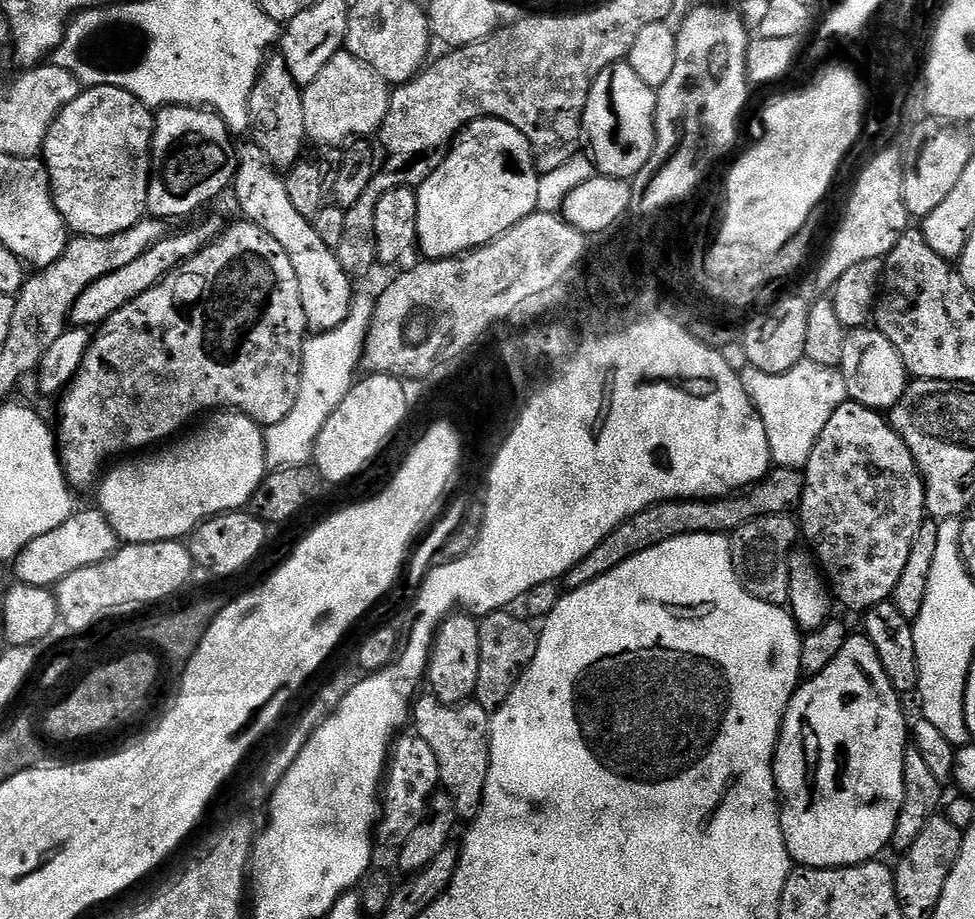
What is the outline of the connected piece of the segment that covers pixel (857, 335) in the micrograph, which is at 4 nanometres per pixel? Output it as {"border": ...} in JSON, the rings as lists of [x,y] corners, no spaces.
{"border":[[[872,326],[849,331],[846,346],[842,346],[842,362],[838,370],[844,375],[848,400],[877,410],[892,409],[910,383],[908,367],[902,362],[898,350],[890,346],[890,338],[886,338]]]}

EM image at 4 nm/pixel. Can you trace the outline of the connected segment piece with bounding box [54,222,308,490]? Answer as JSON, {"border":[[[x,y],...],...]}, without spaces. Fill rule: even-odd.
{"border":[[[247,222],[239,223],[233,228],[225,227],[211,244],[207,244],[198,254],[194,254],[194,258],[190,258],[185,264],[175,268],[165,280],[158,282],[150,290],[146,290],[146,294],[138,294],[138,298],[122,306],[122,310],[110,314],[107,322],[95,329],[86,354],[82,358],[82,364],[59,401],[61,402],[60,425],[55,425],[54,428],[60,465],[64,468],[64,477],[68,479],[73,489],[88,488],[92,483],[93,487],[101,479],[106,465],[125,454],[136,454],[141,450],[148,450],[153,446],[160,446],[171,441],[177,435],[175,432],[179,428],[187,429],[188,420],[194,419],[203,408],[243,412],[255,424],[264,428],[282,422],[282,418],[286,418],[286,414],[294,410],[294,402],[298,402],[302,354],[308,332],[306,314],[302,314],[302,298],[298,294],[298,274],[294,274],[294,266],[290,263],[286,250],[282,250],[282,242],[274,242],[272,235],[262,230],[262,226]]]}

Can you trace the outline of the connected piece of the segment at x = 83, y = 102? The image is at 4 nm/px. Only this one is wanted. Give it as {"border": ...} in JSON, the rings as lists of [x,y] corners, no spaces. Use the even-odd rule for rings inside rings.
{"border":[[[118,86],[85,87],[70,106],[54,118],[46,134],[42,159],[48,169],[52,201],[62,214],[69,233],[76,236],[106,238],[130,230],[148,211],[148,177],[152,171],[152,134],[154,116],[134,94]]]}

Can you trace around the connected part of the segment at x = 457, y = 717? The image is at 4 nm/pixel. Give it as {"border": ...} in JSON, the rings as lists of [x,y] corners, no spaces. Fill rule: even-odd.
{"border":[[[420,694],[412,705],[410,724],[411,727],[416,727],[413,728],[415,735],[420,736],[422,742],[430,746],[430,750],[434,750],[434,758],[438,758],[440,788],[454,802],[457,817],[464,822],[475,820],[482,806],[486,778],[490,770],[490,713],[476,702],[443,704],[437,696]]]}

